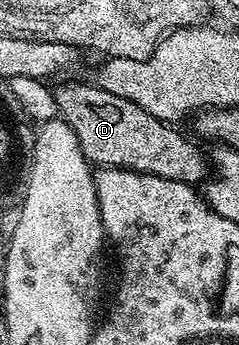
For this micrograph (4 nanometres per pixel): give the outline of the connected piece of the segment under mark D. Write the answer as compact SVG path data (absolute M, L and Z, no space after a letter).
M92 81L57 86L54 94L59 118L74 129L80 152L88 158L89 164L97 168L121 167L193 185L203 184L209 178L209 156L205 152L203 155L182 132L175 131L177 128L173 124L162 122L146 113L146 109L122 97L114 97L114 93L106 93L106 89L97 87Z

